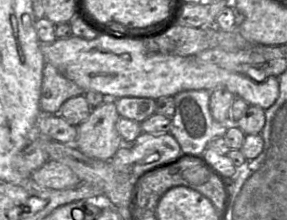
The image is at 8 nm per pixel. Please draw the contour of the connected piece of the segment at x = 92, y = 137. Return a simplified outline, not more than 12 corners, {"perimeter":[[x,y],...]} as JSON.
{"perimeter":[[115,101],[92,108],[74,145],[110,161],[123,143]]}

